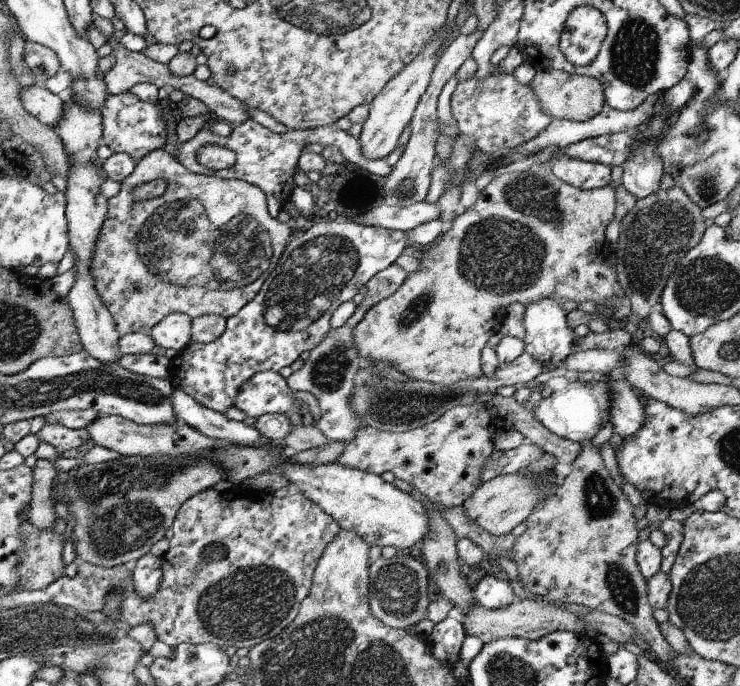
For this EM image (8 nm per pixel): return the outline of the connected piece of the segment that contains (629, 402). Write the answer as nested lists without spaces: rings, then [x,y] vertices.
[[[603,373],[599,380],[605,382],[608,390],[608,416],[613,427],[612,432],[619,434],[622,440],[634,435],[644,421],[643,406],[637,399],[638,393],[631,386],[613,379],[610,373]]]

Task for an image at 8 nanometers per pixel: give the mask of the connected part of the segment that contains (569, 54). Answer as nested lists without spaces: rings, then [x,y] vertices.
[[[579,5],[563,21],[558,47],[571,65],[585,66],[595,58],[605,35],[605,16],[595,7]]]

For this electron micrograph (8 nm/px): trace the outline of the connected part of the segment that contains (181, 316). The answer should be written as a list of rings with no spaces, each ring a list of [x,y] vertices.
[[[171,313],[154,324],[149,335],[157,346],[178,352],[190,342],[190,322],[190,316],[185,313]]]

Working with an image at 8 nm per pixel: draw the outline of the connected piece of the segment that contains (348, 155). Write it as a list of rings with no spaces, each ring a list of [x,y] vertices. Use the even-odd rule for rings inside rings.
[[[164,87],[157,89],[157,100],[160,102],[163,119],[165,120],[165,130],[167,131],[167,140],[165,149],[176,150],[176,160],[179,161],[189,172],[219,177],[220,179],[239,179],[240,181],[249,183],[261,189],[266,198],[266,207],[271,218],[276,218],[276,214],[282,210],[283,206],[289,201],[290,193],[294,188],[292,176],[295,170],[297,157],[302,153],[306,144],[317,144],[325,147],[332,146],[334,150],[338,150],[345,164],[357,165],[361,169],[367,170],[371,174],[385,176],[389,174],[390,166],[387,166],[385,158],[374,161],[363,158],[361,154],[358,140],[346,134],[345,131],[338,129],[333,125],[325,125],[314,129],[287,129],[283,133],[272,133],[271,130],[263,127],[261,124],[252,119],[245,119],[237,125],[233,125],[231,132],[222,137],[211,132],[211,125],[217,122],[216,118],[207,119],[200,128],[188,141],[182,142],[180,145],[175,140],[176,124],[180,120],[176,103],[168,98],[168,90]],[[211,143],[218,144],[222,147],[230,148],[235,154],[236,159],[231,168],[221,169],[220,171],[212,171],[203,168],[199,163],[196,152],[201,145]]]

